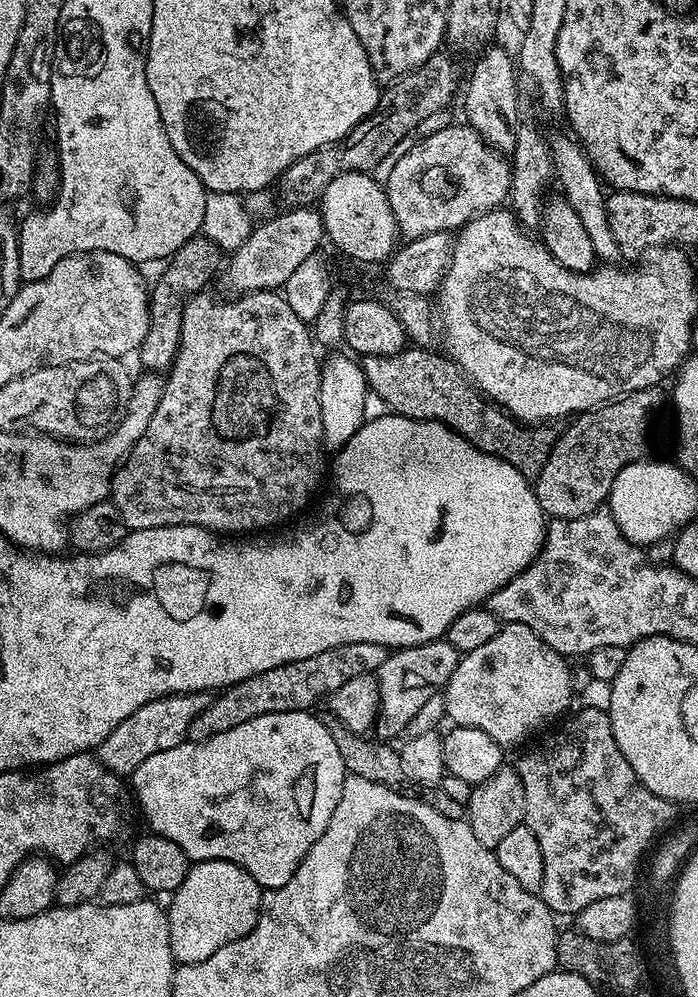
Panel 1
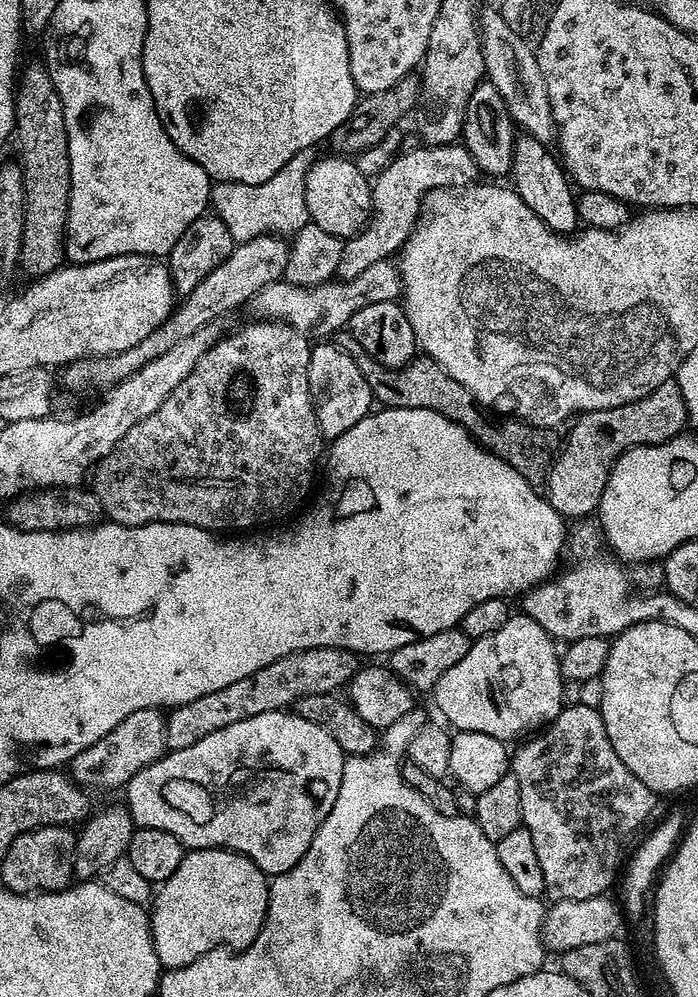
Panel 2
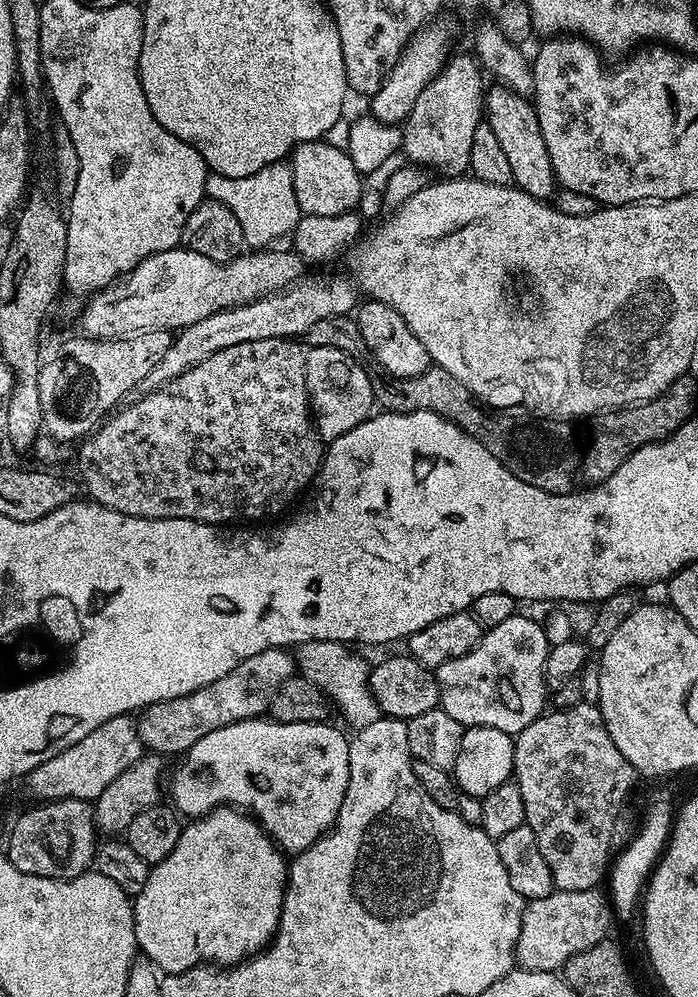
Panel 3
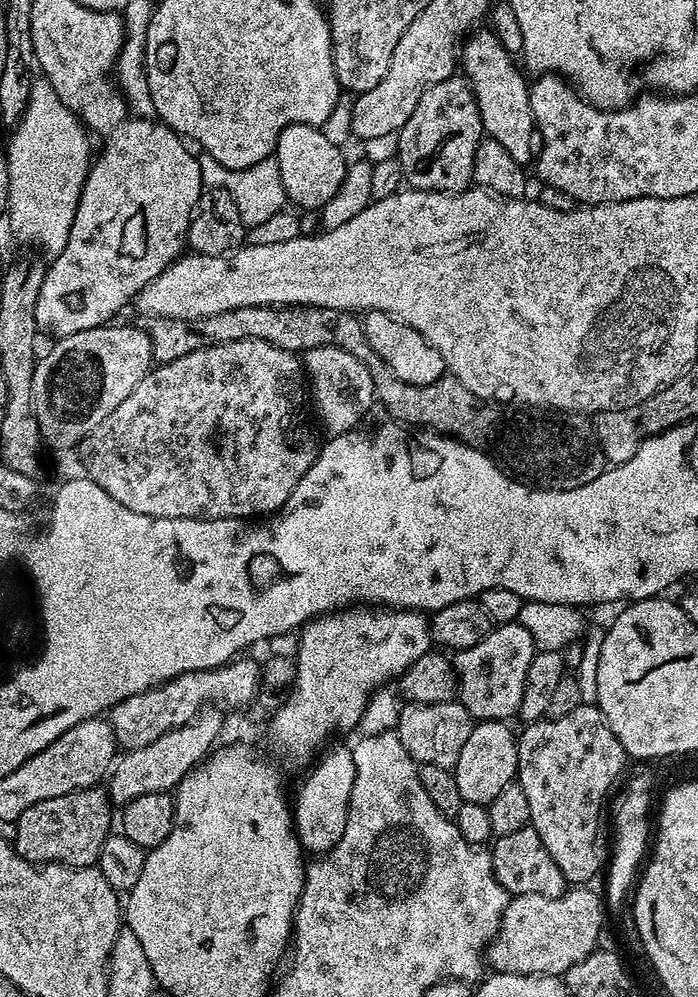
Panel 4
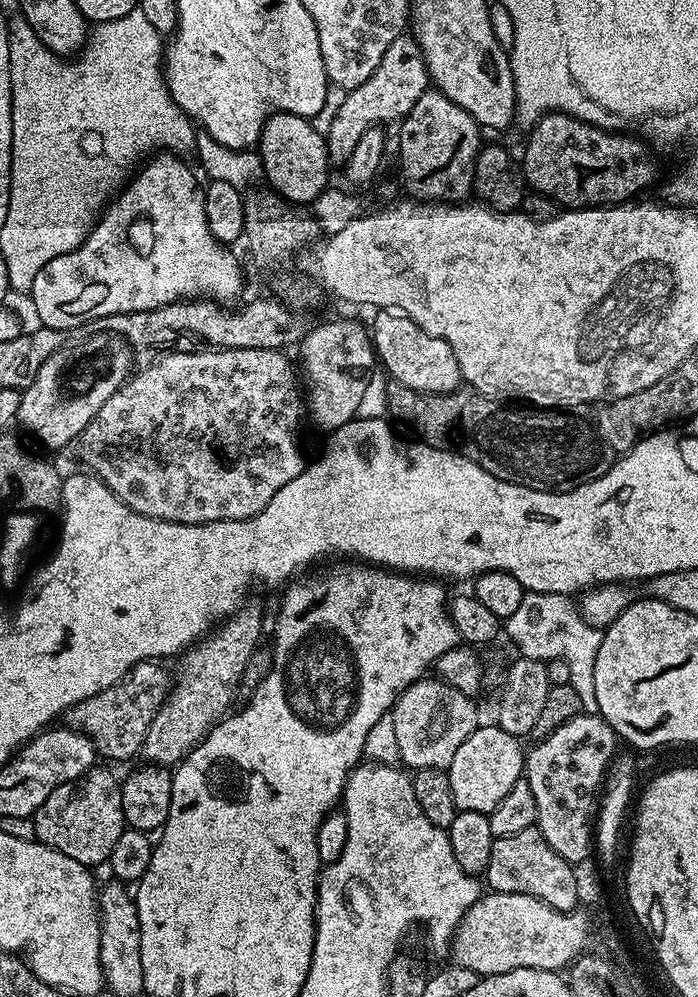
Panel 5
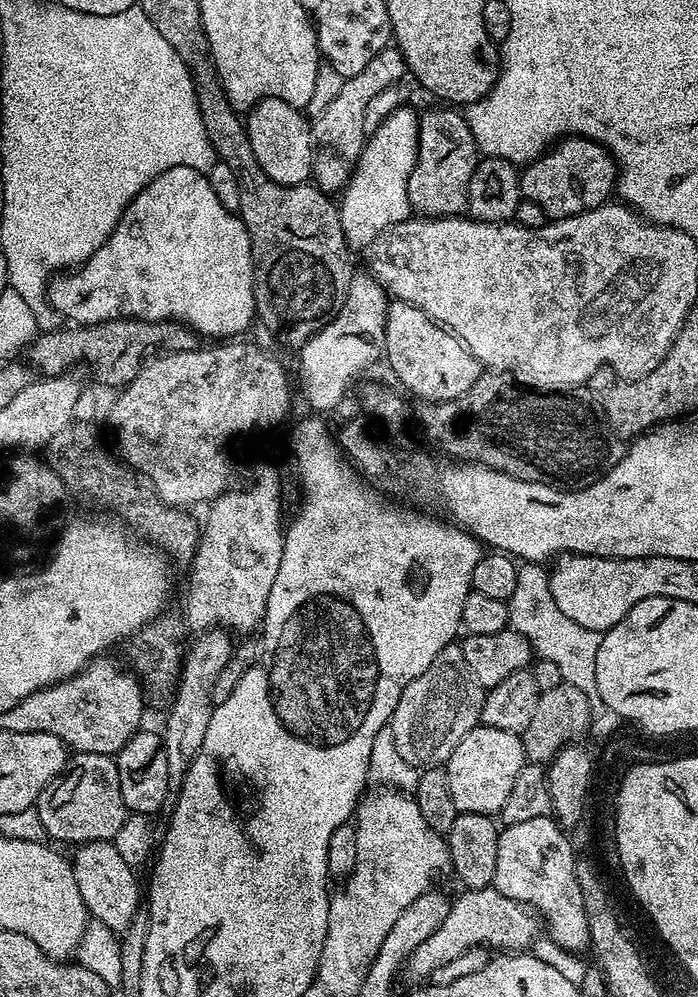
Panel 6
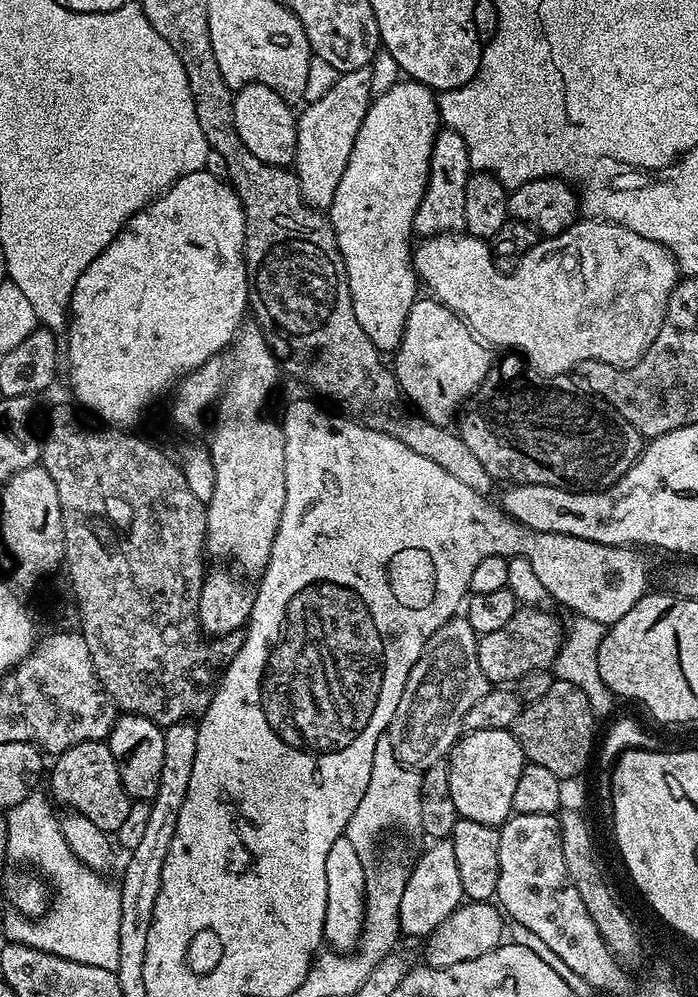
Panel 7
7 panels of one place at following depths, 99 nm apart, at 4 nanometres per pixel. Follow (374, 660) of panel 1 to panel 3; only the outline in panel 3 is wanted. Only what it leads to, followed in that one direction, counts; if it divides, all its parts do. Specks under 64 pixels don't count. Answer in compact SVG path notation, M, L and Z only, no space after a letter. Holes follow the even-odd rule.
M271 648L262 654L254 654L254 658L246 658L246 662L234 666L226 678L218 678L218 682L210 682L210 686L202 686L202 690L143 709L138 716L140 740L149 753L164 758L175 752L183 754L198 742L198 738L210 734L210 730L263 717L275 702L281 686L297 672L298 664L291 651Z

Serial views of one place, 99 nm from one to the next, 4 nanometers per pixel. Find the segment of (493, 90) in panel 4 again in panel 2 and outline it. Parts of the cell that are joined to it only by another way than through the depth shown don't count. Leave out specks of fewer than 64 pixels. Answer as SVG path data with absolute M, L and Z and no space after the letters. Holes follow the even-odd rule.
M527 134L517 135L510 184L520 195L522 202L526 202L526 206L530 206L530 210L534 210L534 214L538 214L538 218L542 218L542 222L550 226L550 230L561 234L577 231L580 224L580 215L576 209L577 193L557 153L549 145L538 142Z

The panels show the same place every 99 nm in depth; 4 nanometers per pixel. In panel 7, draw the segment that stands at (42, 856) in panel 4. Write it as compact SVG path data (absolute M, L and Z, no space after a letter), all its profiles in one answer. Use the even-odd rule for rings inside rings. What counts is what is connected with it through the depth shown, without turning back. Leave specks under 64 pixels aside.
M87 740L86 742L78 742L74 746L70 746L66 751L59 753L55 757L56 765L52 768L52 792L51 795L57 801L68 804L69 809L81 812L86 818L90 818L90 822L94 822L94 826L98 826L98 830L109 834L116 834L122 822L126 820L126 816L130 814L133 801L126 794L126 790L122 786L122 778L120 777L120 764L114 758L114 754L110 754L110 746L102 740Z

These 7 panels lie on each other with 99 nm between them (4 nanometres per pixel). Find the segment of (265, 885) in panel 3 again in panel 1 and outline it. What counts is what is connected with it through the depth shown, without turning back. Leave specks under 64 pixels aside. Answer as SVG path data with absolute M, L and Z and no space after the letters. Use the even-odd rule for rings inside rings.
M201 860L193 863L189 867L182 886L178 886L176 891L171 893L172 905L167 905L166 908L172 959L176 961L177 965L202 962L206 958L210 958L210 954L214 954L214 950L226 946L229 940L237 940L250 934L250 930L254 930L260 917L261 895L260 884L254 882L254 878L250 878L250 874L246 874L246 870L234 866L234 862Z

